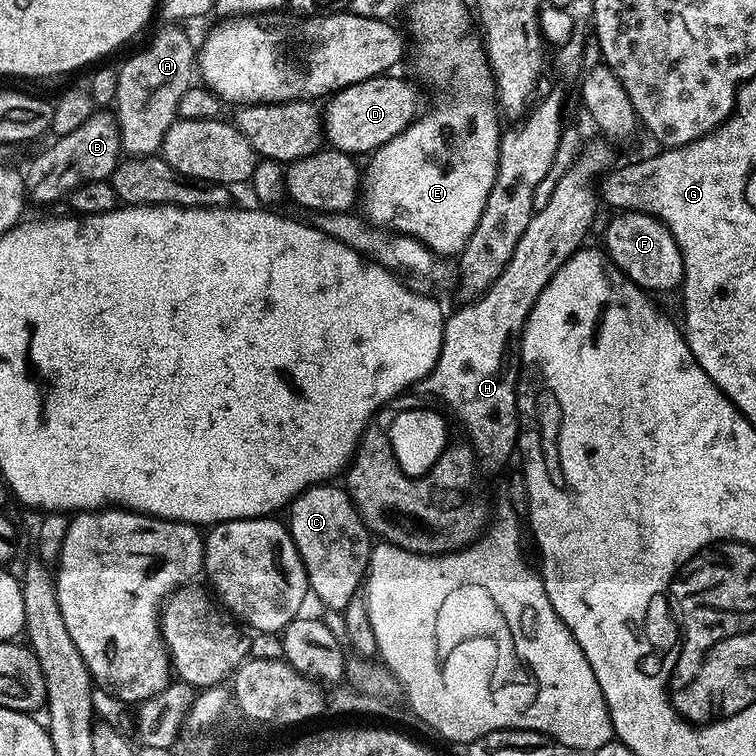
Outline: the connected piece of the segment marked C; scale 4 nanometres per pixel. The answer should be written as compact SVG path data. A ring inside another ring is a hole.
M313 486L292 501L290 533L300 551L311 595L316 595L326 607L343 613L365 583L374 540L349 493L343 487L332 487L336 486Z

